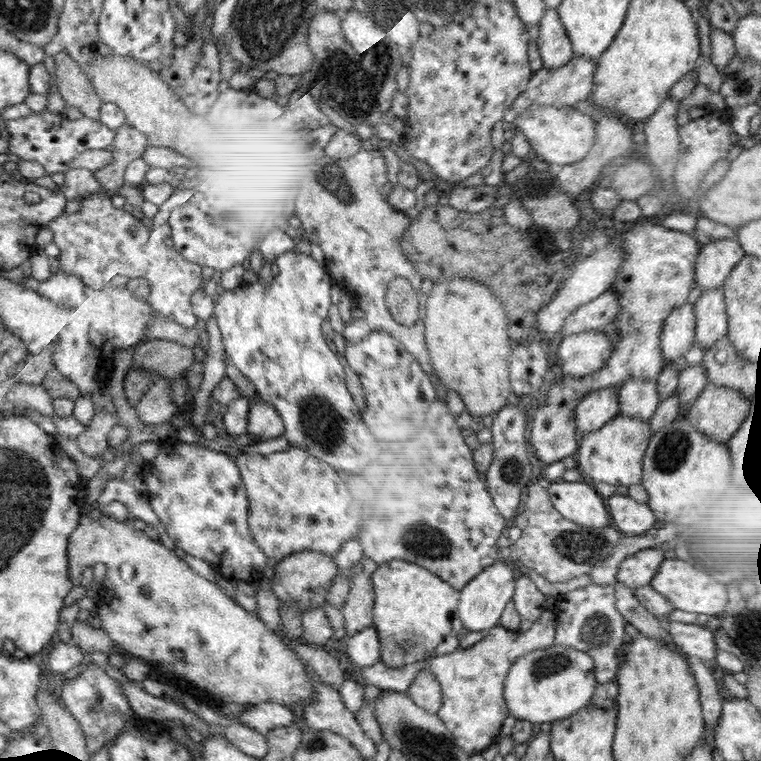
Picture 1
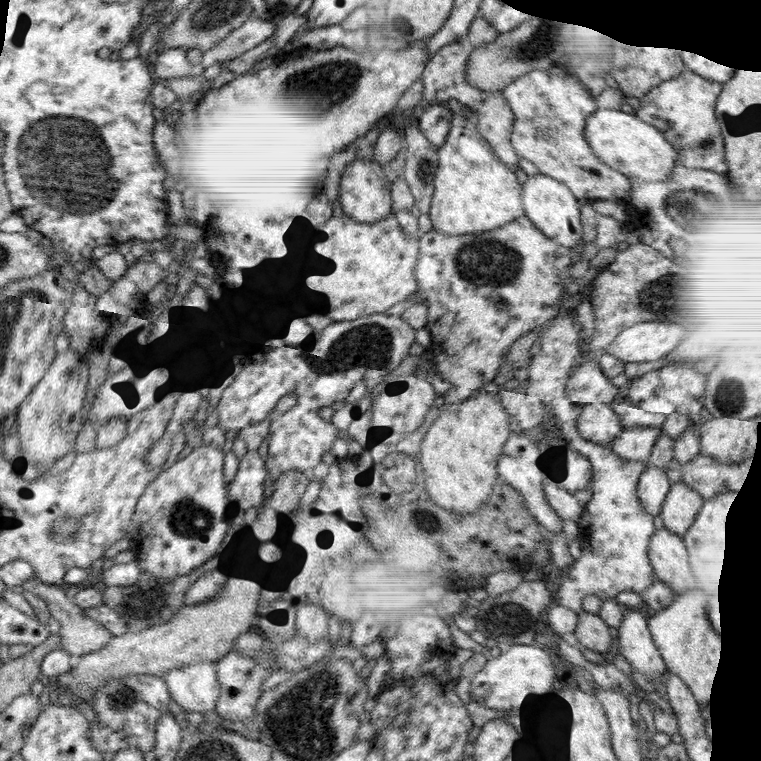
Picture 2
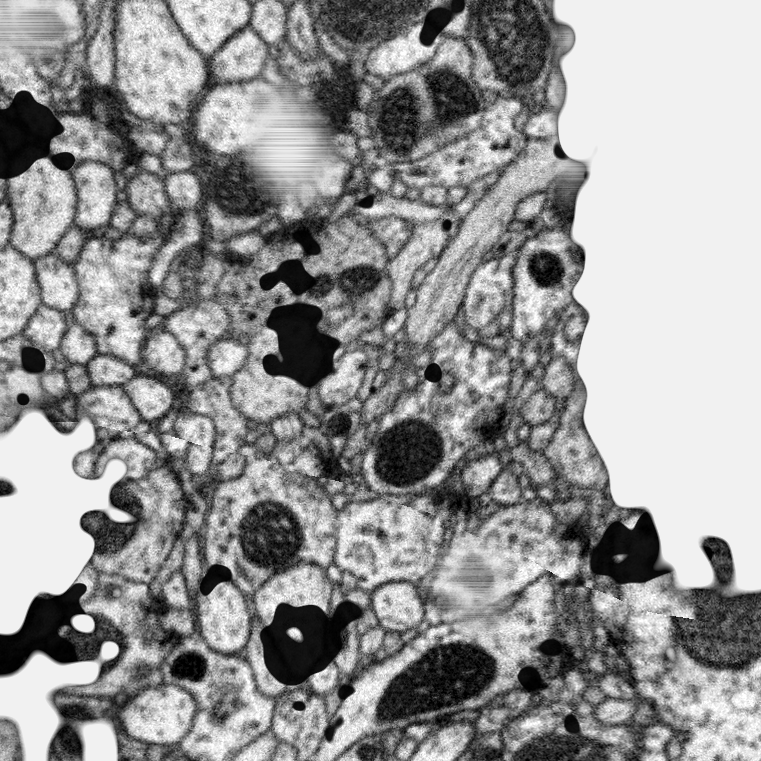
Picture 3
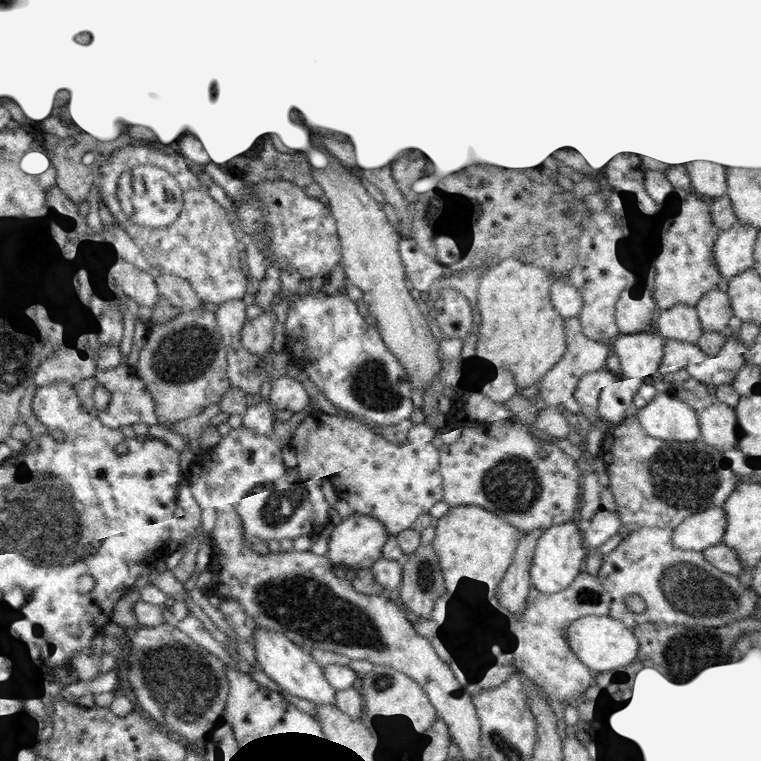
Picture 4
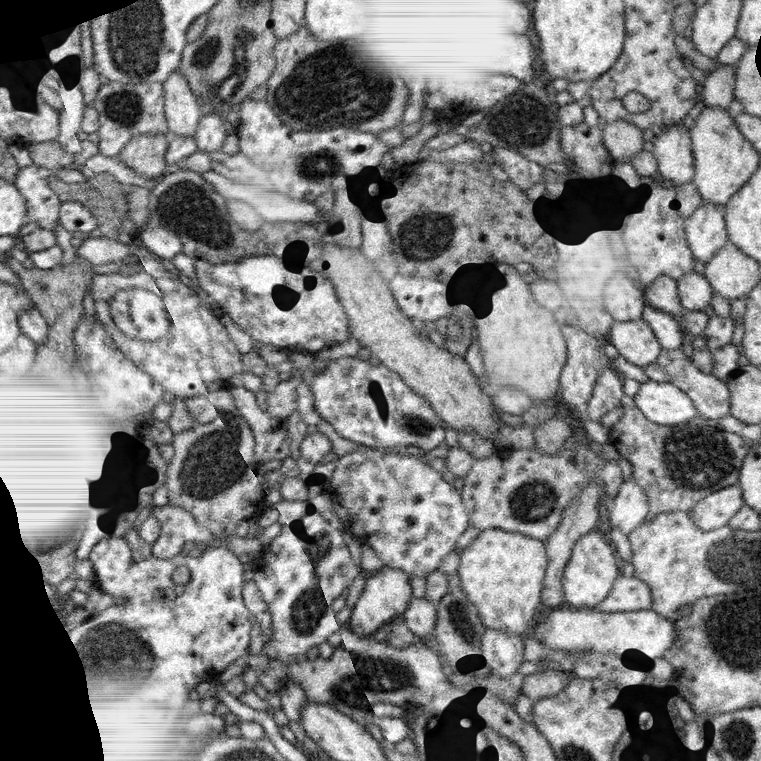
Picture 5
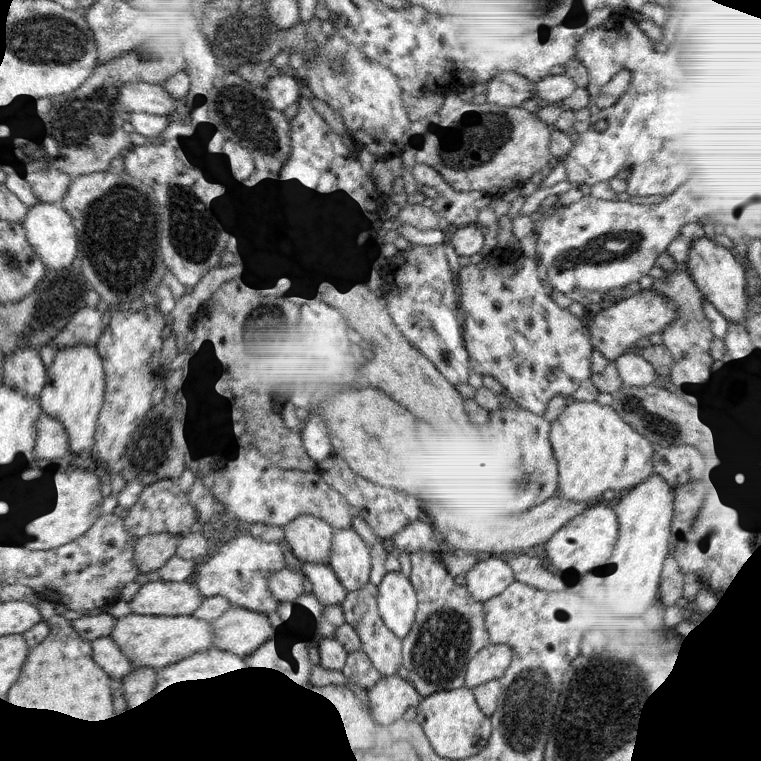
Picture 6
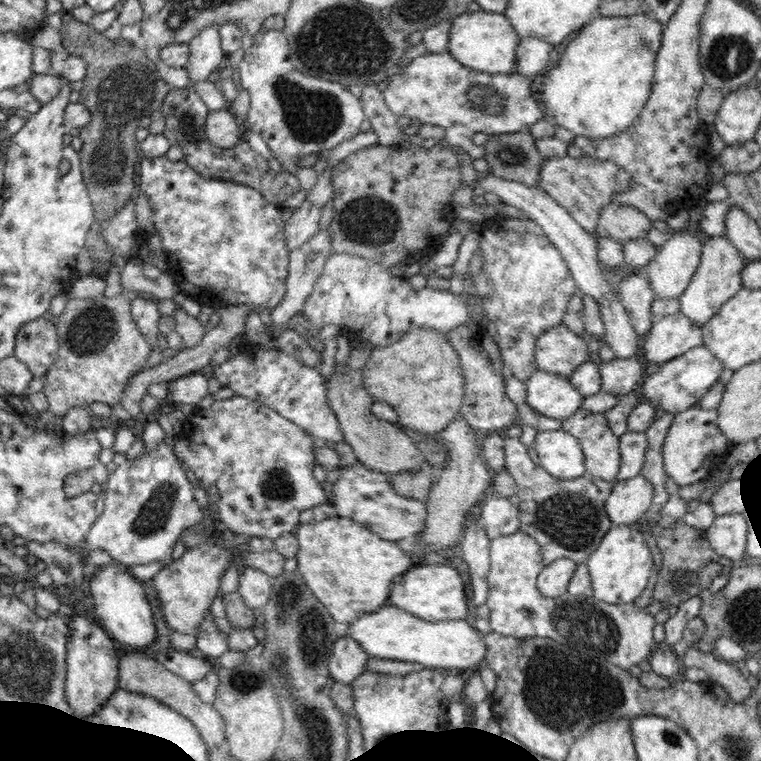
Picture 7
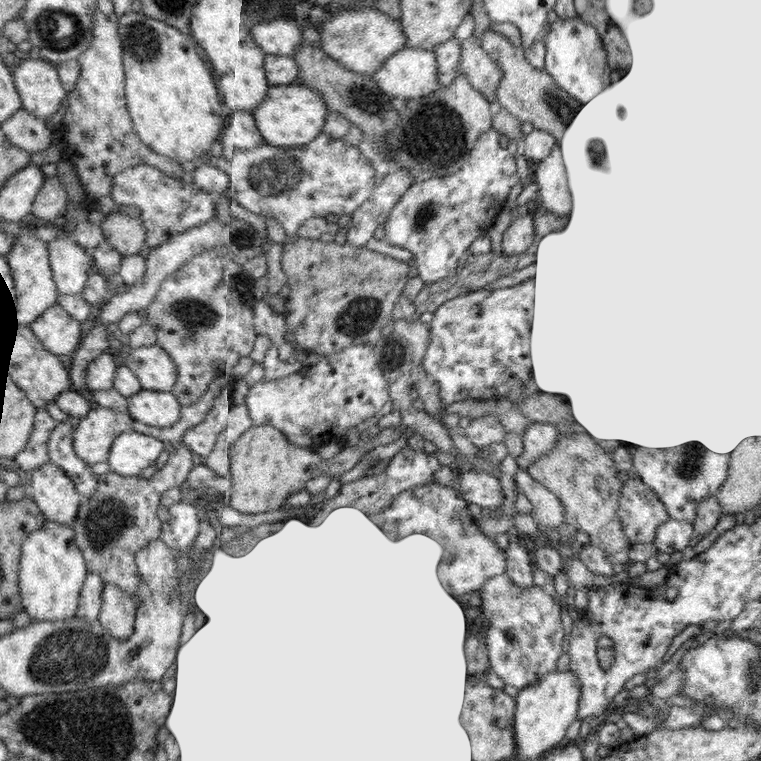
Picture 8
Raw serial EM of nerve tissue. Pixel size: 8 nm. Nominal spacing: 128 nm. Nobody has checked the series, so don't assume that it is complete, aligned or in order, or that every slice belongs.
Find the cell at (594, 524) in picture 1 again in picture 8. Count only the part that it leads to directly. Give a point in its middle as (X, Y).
(132, 450)

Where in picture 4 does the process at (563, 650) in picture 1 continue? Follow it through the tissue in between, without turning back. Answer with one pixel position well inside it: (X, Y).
(604, 643)

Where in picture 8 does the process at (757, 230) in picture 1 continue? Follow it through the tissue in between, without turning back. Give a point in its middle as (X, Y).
(15, 199)

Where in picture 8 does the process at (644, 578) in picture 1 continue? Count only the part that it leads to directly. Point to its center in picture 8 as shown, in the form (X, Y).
(117, 613)

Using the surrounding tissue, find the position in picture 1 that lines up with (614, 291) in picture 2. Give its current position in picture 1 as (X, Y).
(537, 541)

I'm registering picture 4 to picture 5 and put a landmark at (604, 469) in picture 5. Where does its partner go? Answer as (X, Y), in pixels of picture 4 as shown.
(585, 474)

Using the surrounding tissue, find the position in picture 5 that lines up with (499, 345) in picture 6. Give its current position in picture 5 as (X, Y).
(410, 487)

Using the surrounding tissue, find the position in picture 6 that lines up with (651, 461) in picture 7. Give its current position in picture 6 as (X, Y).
(368, 692)

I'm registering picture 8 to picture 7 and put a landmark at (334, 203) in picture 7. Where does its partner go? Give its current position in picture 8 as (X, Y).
(384, 300)

